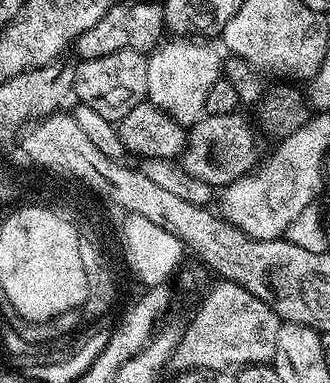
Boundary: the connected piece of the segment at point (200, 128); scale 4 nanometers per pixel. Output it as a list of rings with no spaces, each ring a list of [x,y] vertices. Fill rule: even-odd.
[[[239,109],[222,116],[205,114],[203,119],[187,128],[188,145],[178,159],[186,173],[190,173],[191,177],[196,177],[199,181],[204,181],[213,189],[223,189],[241,179],[243,175],[249,175],[251,171],[256,170],[262,159],[261,132],[257,124],[252,119],[248,120],[243,113],[244,111]]]

